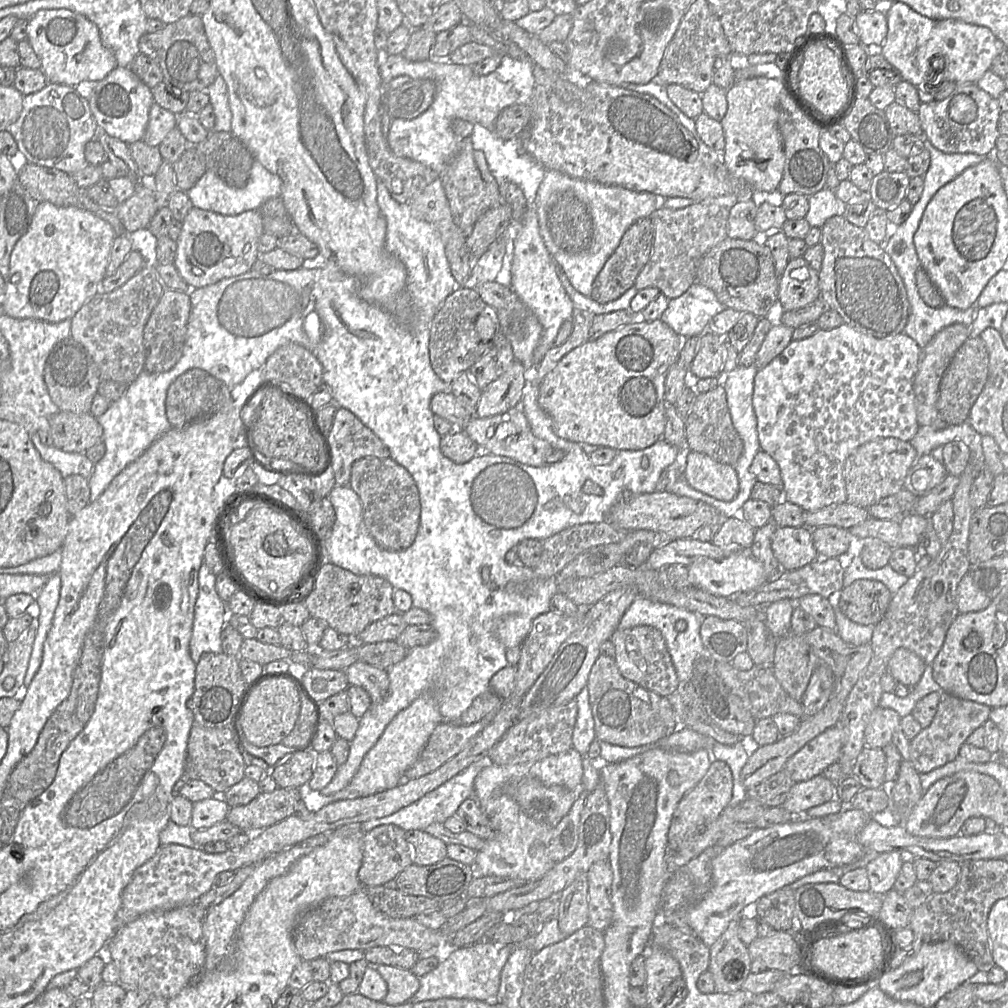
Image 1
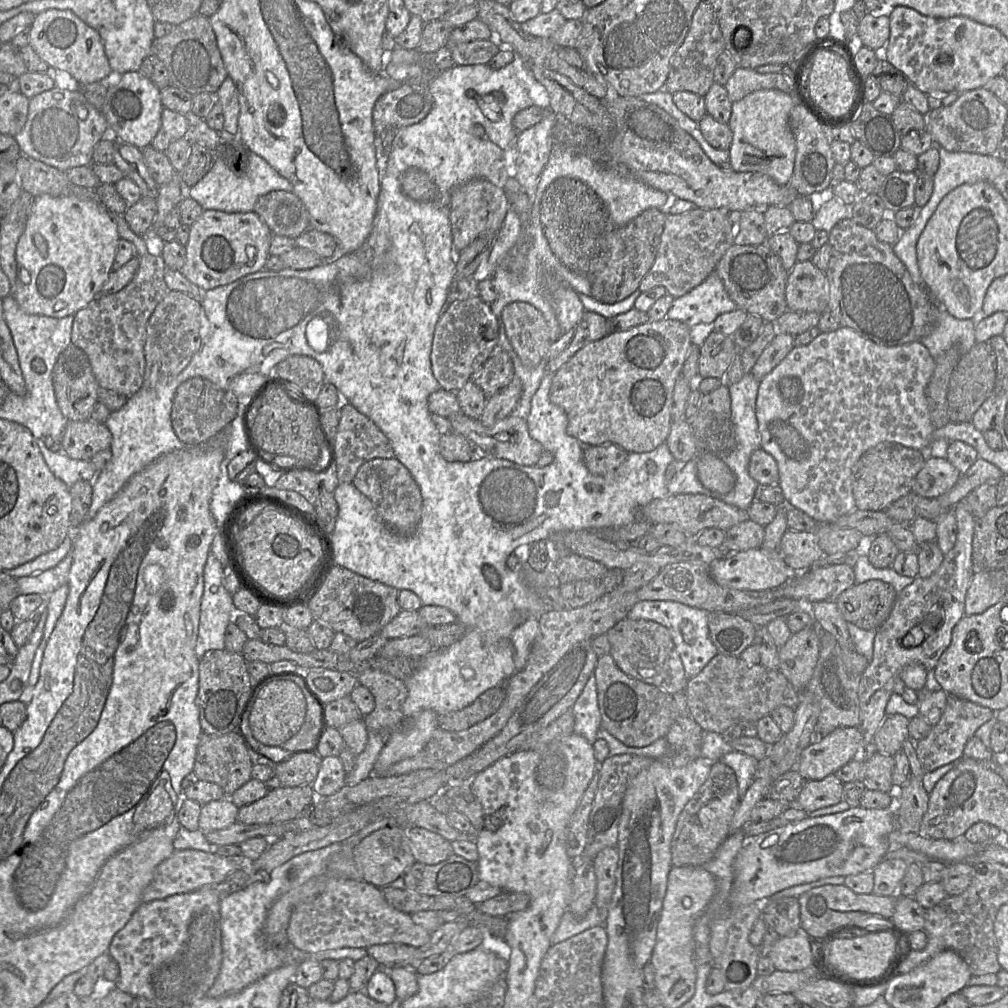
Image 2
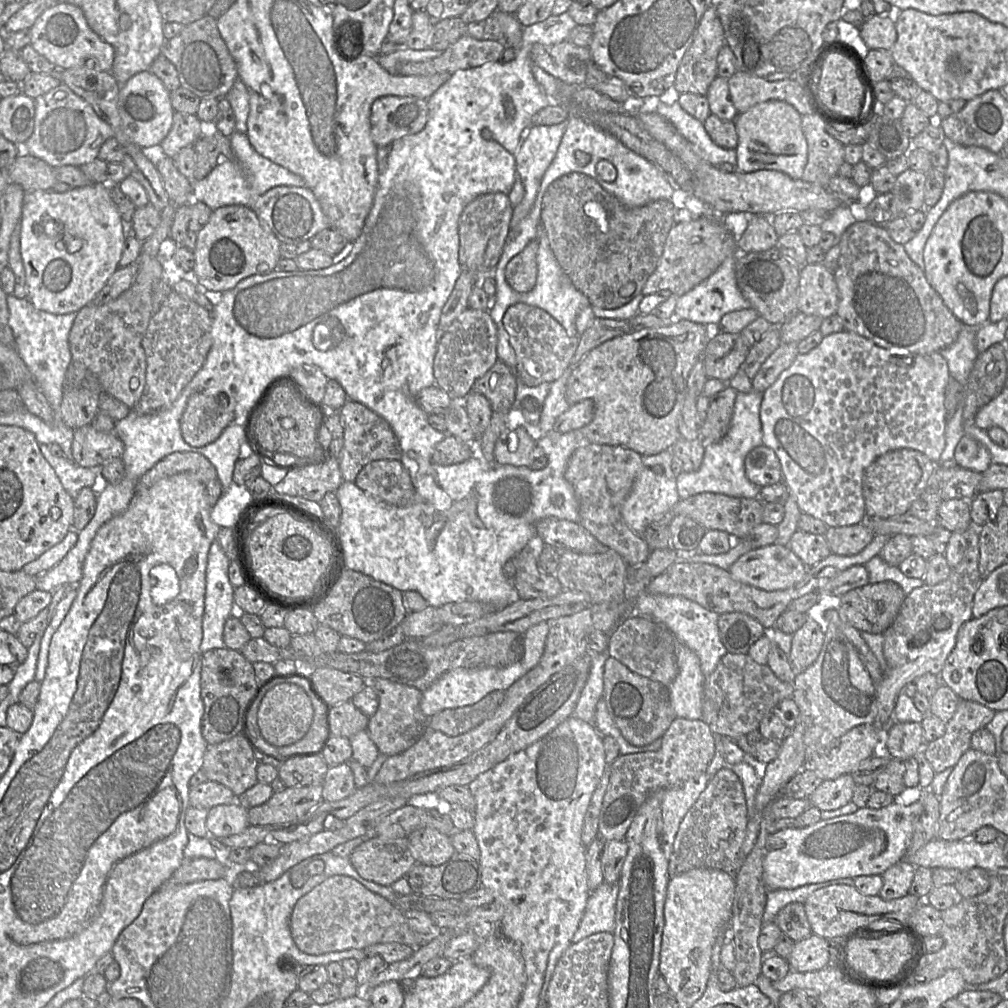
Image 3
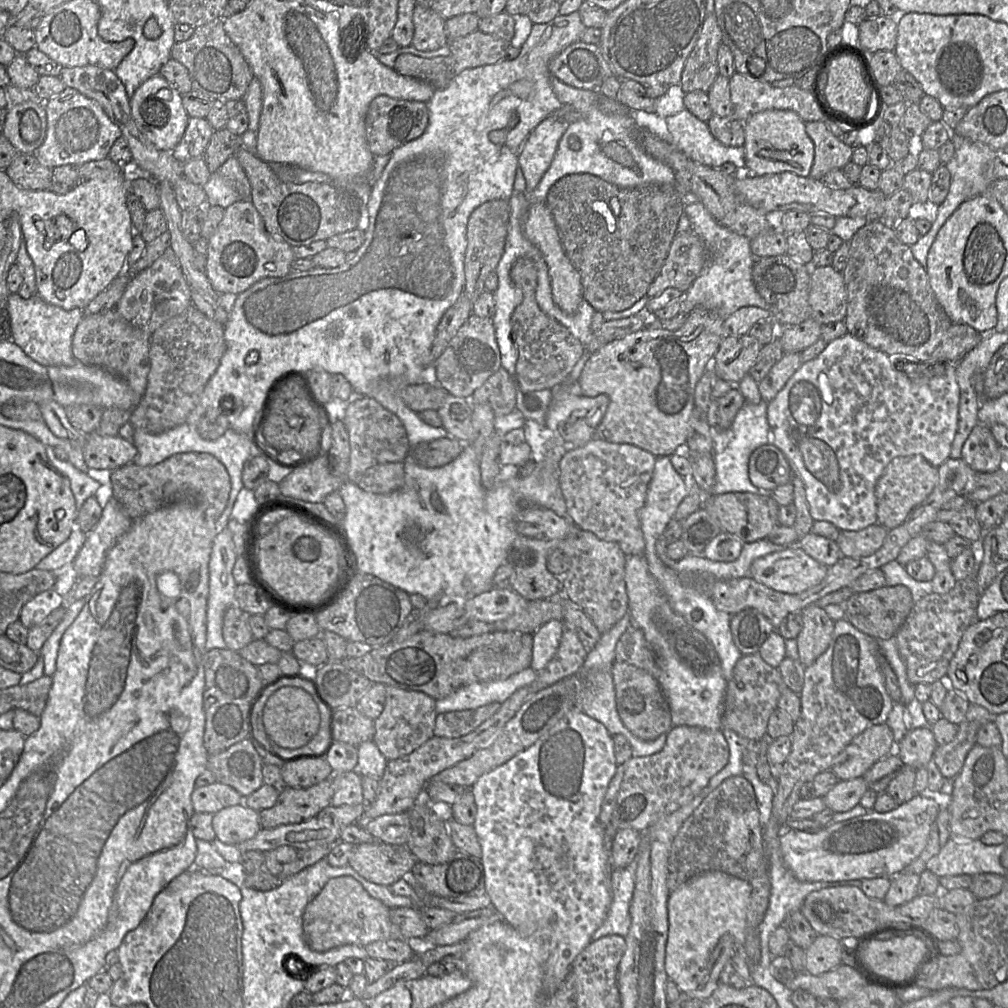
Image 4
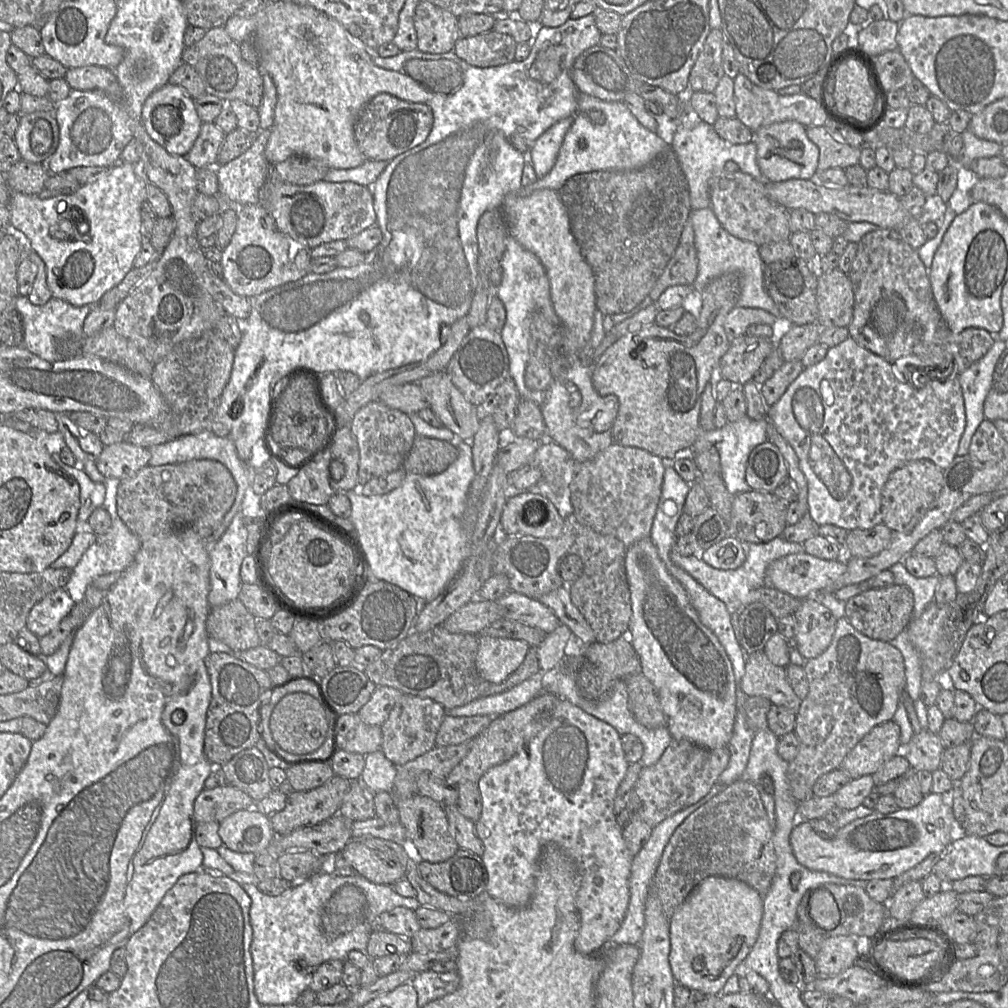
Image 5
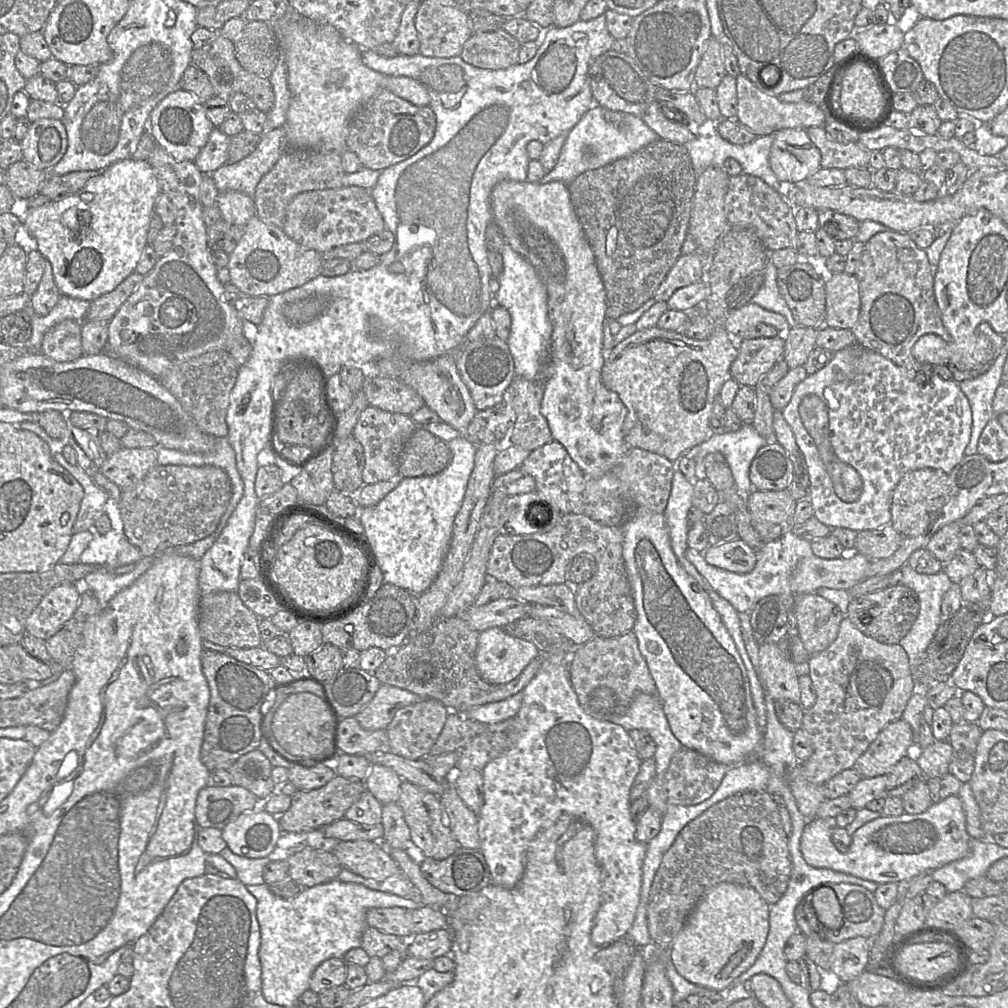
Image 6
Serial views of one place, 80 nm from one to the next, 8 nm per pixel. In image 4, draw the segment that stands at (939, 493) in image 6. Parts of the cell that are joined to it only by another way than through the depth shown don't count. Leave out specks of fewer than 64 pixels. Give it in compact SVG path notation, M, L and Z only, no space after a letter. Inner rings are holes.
M921 455L894 458L885 467L875 486L878 524L888 530L903 524L912 510L931 494L938 478L938 469Z

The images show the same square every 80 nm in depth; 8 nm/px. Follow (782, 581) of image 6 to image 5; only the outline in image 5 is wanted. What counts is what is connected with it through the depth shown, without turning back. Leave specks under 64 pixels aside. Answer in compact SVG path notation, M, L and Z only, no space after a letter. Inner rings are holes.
M776 537L765 543L746 544L746 560L736 569L722 570L714 568L694 554L681 555L675 546L670 550L670 557L675 565L684 569L709 592L722 600L731 612L739 612L747 606L747 596L752 590L767 585L766 572L774 560L801 552L805 552L802 543L789 542L782 537Z

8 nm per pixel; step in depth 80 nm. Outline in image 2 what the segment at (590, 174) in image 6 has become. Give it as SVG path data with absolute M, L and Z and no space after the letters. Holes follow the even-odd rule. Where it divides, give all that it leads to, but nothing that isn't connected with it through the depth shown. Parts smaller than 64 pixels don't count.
M561 177L546 190L541 202L541 225L548 244L558 260L571 271L585 275L591 282L591 297L605 305L621 302L638 290L652 267L660 244L667 213L650 208L624 226L615 226L600 197L583 181L575 177Z

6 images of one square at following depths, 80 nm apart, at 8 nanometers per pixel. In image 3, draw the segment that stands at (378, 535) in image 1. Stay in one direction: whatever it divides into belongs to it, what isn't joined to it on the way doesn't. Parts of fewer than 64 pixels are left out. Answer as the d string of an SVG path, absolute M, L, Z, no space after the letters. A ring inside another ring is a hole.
M375 460L357 475L355 484L377 500L404 507L414 501L415 487L400 460Z

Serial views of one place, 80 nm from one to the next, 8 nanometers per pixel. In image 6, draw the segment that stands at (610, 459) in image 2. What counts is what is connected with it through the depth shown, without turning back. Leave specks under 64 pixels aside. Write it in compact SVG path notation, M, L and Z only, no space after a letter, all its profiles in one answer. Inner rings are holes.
M629 448L618 463L600 478L588 478L582 495L583 512L608 526L623 526L636 514L663 513L667 506L675 463L659 454Z

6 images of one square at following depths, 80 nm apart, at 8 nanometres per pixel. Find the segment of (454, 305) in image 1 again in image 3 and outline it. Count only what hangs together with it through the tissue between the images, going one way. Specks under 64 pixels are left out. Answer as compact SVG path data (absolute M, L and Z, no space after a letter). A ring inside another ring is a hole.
M467 308L440 334L433 371L439 385L453 399L464 399L475 381L484 376L498 360L497 325L488 310Z

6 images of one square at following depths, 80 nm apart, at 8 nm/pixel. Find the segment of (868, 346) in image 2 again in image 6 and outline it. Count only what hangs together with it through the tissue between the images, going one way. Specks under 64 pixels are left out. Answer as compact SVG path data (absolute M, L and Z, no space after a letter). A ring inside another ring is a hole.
M859 344L849 345L834 352L832 360L819 371L809 374L795 388L789 403L782 409L786 422L791 427L796 443L801 450L810 478L808 498L814 509L814 517L829 526L848 528L855 531L874 530L891 523L891 504L893 492L900 479L908 472L934 468L949 473L964 457L972 427L972 412L967 397L960 389L959 383L943 380L937 376L925 377L907 371L879 353Z

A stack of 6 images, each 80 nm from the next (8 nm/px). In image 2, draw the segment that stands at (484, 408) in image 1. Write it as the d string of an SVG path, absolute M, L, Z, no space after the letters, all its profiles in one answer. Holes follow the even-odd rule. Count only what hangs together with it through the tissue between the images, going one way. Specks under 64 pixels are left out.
M514 374L513 380L496 394L487 398L484 412L478 420L486 427L493 427L497 422L510 416L518 405L522 395L522 384Z

